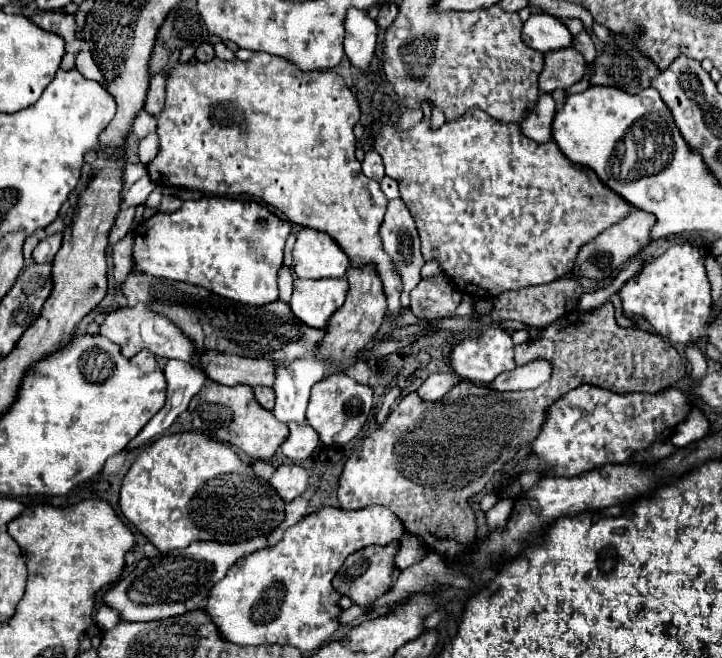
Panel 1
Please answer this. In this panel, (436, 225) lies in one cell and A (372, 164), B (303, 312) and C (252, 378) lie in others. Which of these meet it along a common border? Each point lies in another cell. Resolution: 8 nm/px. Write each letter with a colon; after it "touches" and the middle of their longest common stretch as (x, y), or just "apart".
A: touches (381, 158)
B: apart
C: apart

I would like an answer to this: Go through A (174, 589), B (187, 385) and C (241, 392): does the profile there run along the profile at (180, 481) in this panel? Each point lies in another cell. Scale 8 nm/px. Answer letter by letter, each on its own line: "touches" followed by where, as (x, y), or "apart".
A: touches (214, 540)
B: touches (152, 440)
C: touches (219, 441)

